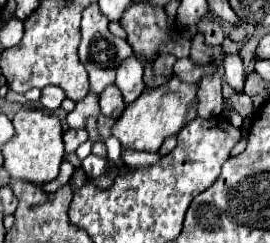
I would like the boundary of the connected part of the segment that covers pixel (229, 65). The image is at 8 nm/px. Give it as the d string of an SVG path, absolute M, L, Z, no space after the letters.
M235 53L224 57L223 69L225 69L225 79L235 85L235 81L245 81L245 69L243 67L243 59Z

